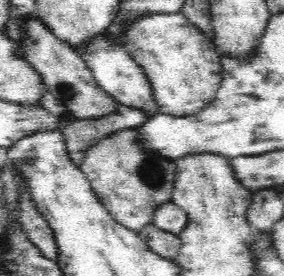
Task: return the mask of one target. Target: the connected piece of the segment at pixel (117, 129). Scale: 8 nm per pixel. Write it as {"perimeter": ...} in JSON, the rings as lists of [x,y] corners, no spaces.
{"perimeter":[[[120,105],[119,113],[108,118],[72,121],[63,129],[66,156],[80,169],[85,164],[89,149],[99,146],[104,140],[130,130],[142,127],[148,119],[141,112],[132,111]]]}

